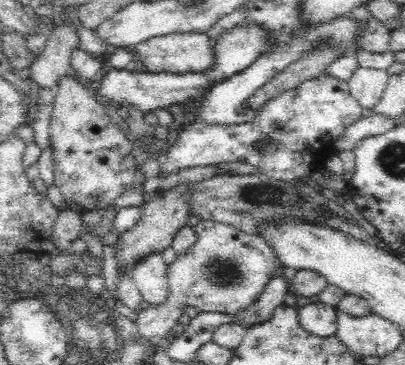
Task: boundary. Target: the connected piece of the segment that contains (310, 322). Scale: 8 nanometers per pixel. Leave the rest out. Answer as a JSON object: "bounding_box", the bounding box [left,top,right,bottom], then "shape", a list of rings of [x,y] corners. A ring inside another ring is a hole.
{"bounding_box":[299,300,337,338],"shape":[[[320,300],[299,307],[299,322],[303,329],[310,334],[320,338],[328,338],[337,335],[337,312],[337,306]]]}

